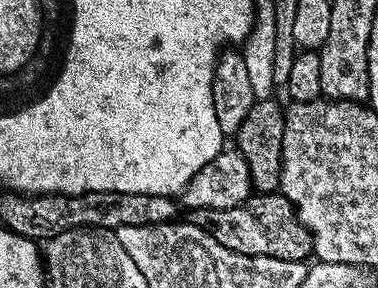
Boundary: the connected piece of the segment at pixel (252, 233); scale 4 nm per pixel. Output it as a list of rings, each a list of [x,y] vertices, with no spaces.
[[[279,192],[250,195],[243,204],[228,210],[227,218],[229,218],[227,245],[239,255],[267,256],[288,262],[302,262],[313,254],[313,235],[298,221],[296,210]]]

